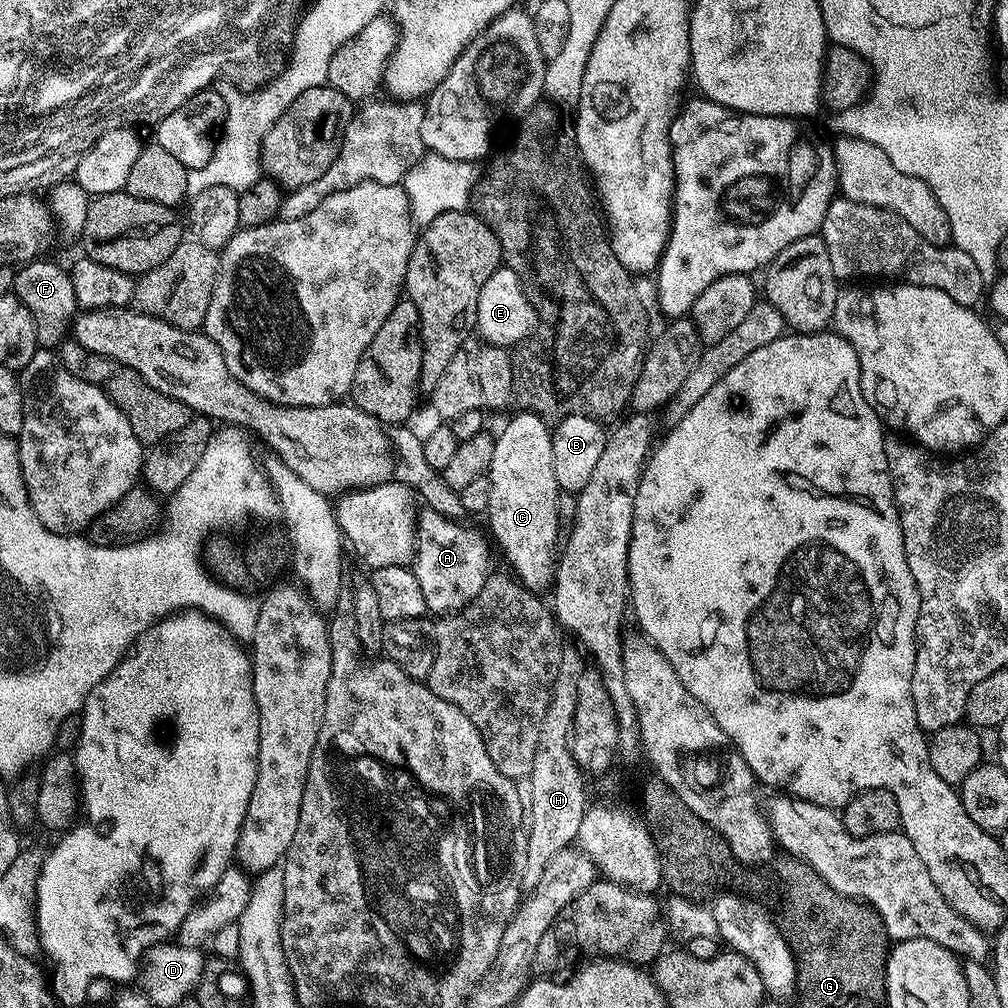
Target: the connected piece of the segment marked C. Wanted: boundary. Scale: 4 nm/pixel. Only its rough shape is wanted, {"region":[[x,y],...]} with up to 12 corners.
{"region":[[527,410],[496,436],[492,536],[528,588],[558,556],[549,425]]}

